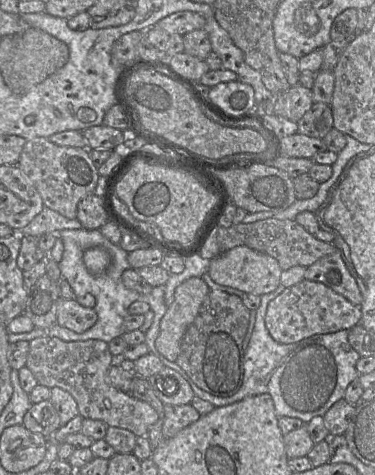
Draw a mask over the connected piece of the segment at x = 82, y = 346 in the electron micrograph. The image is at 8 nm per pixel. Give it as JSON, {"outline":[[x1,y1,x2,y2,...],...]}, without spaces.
{"outline":[[43,336,30,341,26,367,39,384,48,388,59,387,70,393,83,418,103,421,108,427,129,430,136,437,147,436,158,420,158,414,148,403,116,389,108,382,108,370,114,363,117,363,116,358,103,340,64,341]]}

